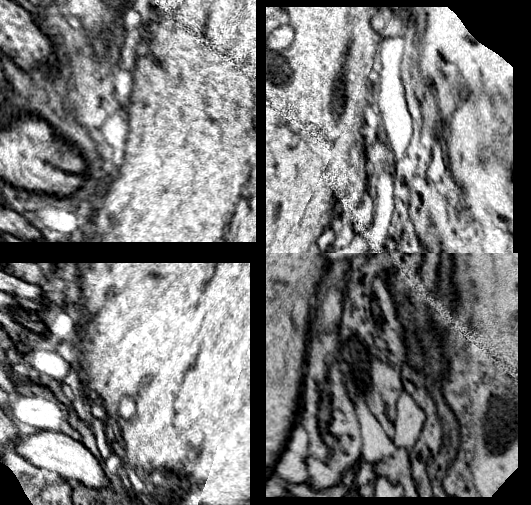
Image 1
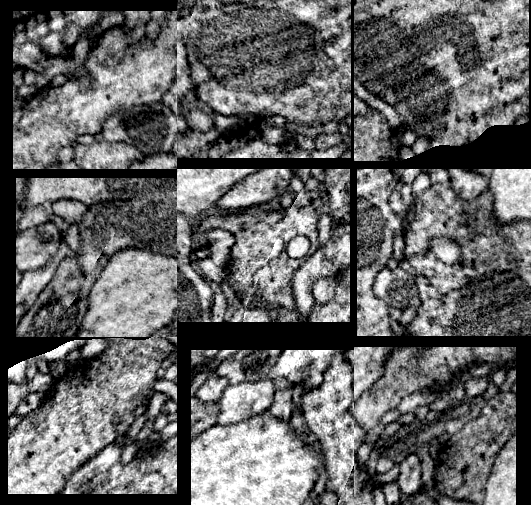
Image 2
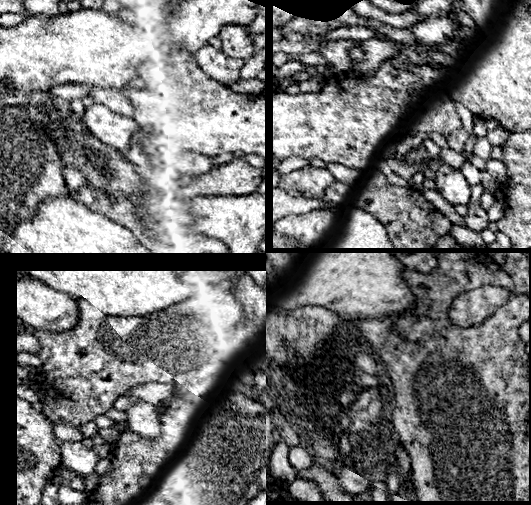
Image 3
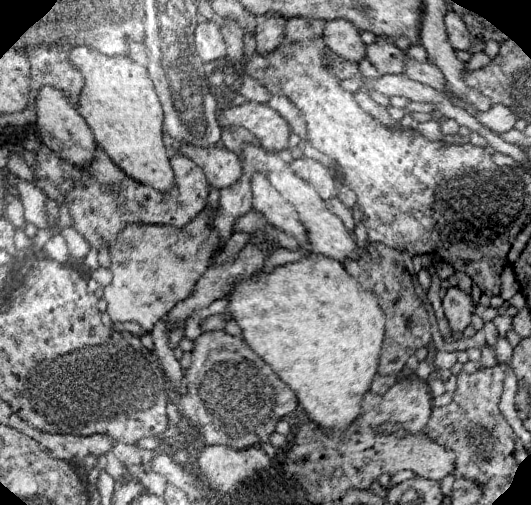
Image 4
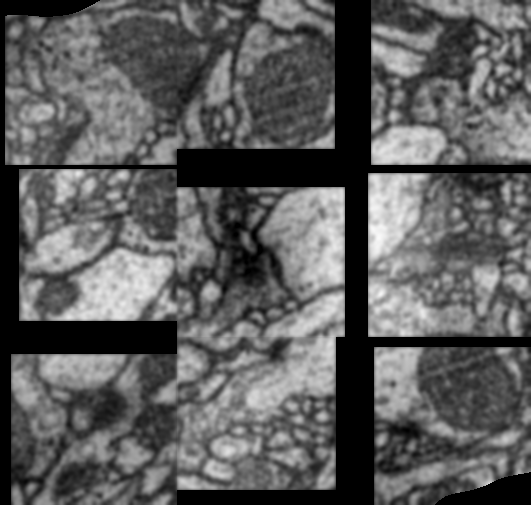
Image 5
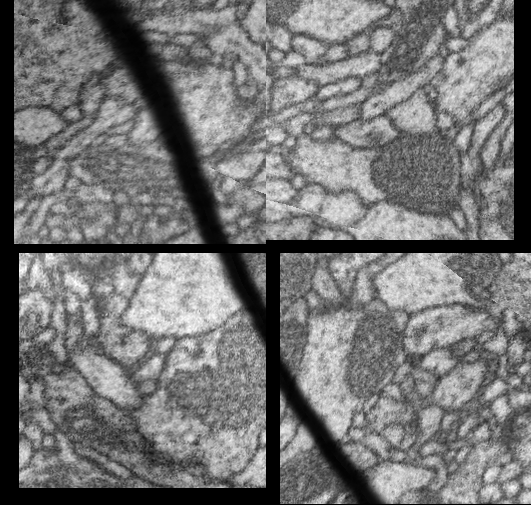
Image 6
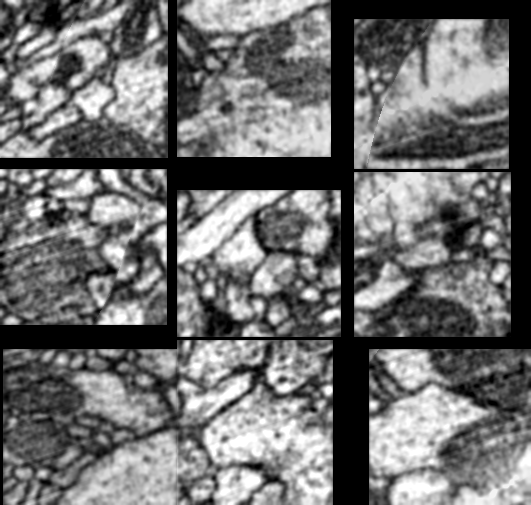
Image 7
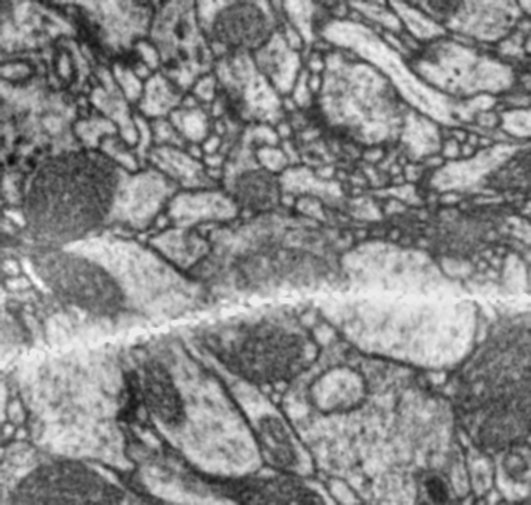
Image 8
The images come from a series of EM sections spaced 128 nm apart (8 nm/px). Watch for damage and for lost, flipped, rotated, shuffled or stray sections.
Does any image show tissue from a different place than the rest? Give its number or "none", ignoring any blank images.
1

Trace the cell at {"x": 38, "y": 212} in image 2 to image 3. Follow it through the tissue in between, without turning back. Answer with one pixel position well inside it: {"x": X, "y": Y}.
{"x": 115, "y": 100}

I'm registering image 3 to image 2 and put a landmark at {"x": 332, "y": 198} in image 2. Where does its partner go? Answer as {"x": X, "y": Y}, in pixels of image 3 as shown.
{"x": 266, "y": 406}

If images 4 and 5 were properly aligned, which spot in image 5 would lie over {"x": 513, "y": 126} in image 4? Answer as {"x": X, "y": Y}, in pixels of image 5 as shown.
{"x": 452, "y": 476}

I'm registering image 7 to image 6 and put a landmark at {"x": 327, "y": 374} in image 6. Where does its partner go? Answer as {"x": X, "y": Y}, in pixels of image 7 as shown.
{"x": 467, "y": 27}

